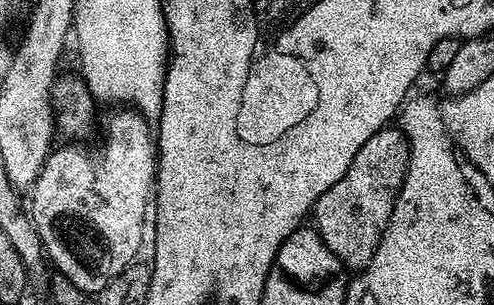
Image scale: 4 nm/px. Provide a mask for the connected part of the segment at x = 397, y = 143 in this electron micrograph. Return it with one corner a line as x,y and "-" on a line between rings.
390,129
376,132
376,136
356,152
352,164
348,164
348,172
320,196
312,211
312,222
319,236
347,271
361,272
372,260
406,175
410,143
401,129

